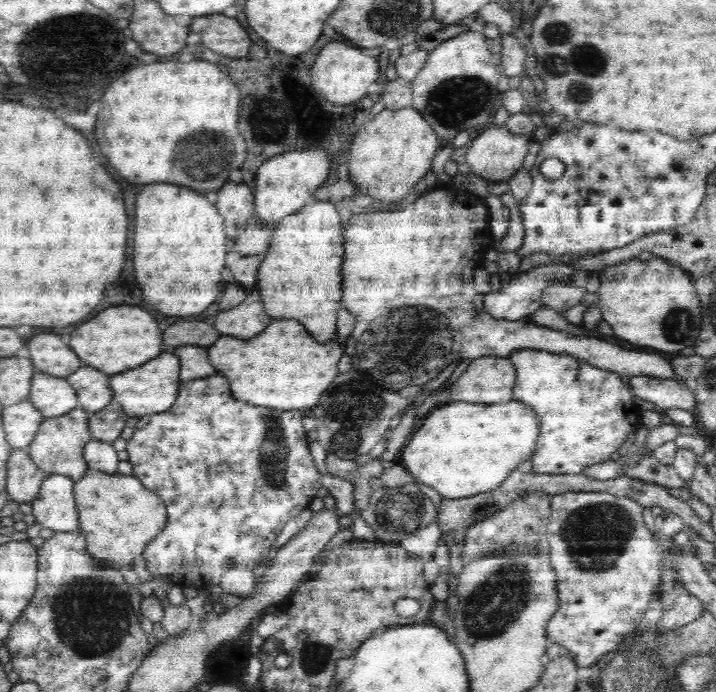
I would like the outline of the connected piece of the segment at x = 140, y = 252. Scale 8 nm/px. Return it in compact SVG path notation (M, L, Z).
M148 184L136 198L136 220L134 220L134 270L136 282L140 284L144 298L152 300L154 306L166 316L190 316L204 312L214 304L224 290L222 270L226 268L226 231L222 215L205 194L192 192L184 186L172 184Z

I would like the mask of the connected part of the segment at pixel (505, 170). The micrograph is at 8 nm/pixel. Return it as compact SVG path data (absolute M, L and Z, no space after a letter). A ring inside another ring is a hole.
M489 126L484 129L468 146L466 162L471 166L471 176L478 176L486 181L486 186L496 182L508 182L528 154L528 144L532 139L518 134L512 134L508 129L500 126Z

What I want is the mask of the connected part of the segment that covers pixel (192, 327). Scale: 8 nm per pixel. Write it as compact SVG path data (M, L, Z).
M180 322L172 324L164 332L164 344L168 346L186 346L186 344L196 344L196 346L212 346L220 334L216 328L212 328L206 322Z

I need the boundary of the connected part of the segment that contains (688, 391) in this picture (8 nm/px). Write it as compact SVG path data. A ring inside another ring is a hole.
M648 375L632 376L629 382L635 396L650 401L663 410L678 408L691 411L697 404L694 391L687 382Z

